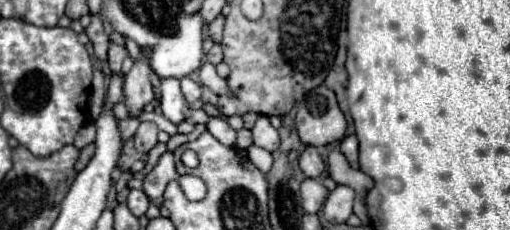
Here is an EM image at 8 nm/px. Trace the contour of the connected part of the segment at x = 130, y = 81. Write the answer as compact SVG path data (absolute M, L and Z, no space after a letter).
M140 55L140 59L134 63L132 71L126 75L126 105L130 111L130 117L138 117L144 109L144 105L152 103L154 99L154 91L152 91L152 83L148 79L150 75L150 65L148 59L144 55Z

